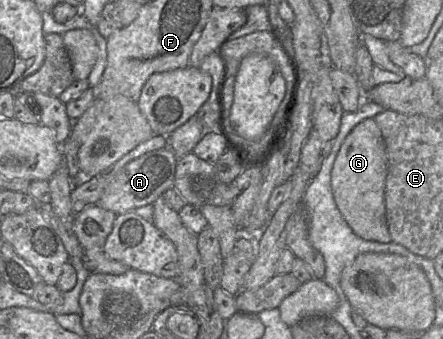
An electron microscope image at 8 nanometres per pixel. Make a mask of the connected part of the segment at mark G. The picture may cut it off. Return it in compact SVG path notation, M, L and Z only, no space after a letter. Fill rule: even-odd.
M374 118L357 124L345 138L331 171L331 189L343 218L362 239L392 242L386 221L385 183L387 154L382 133Z

